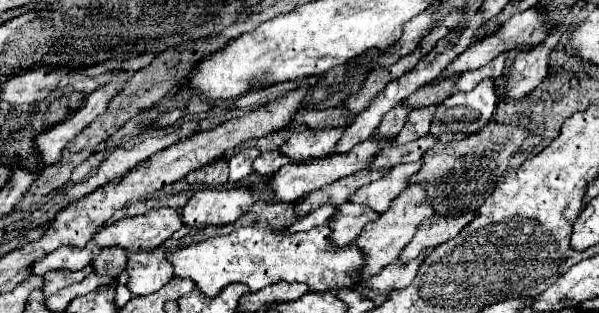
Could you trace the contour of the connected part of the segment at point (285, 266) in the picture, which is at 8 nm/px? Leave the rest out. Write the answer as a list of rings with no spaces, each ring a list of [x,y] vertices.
[[[317,226],[309,232],[297,232],[283,236],[271,228],[237,228],[227,236],[207,238],[187,248],[179,248],[167,254],[167,260],[173,264],[173,278],[189,278],[195,288],[207,296],[217,296],[229,284],[245,284],[251,292],[257,292],[269,284],[287,280],[287,282],[305,282],[311,292],[351,288],[351,276],[357,274],[365,256],[359,248],[331,246],[329,228]]]

